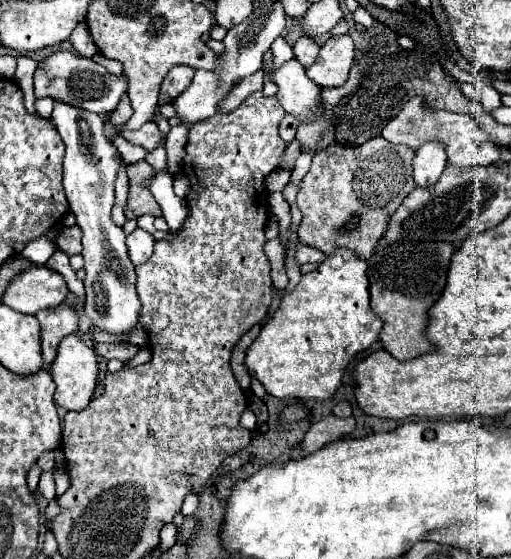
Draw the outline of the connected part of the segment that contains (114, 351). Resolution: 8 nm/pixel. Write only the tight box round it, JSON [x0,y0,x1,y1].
[93,344,139,360]

